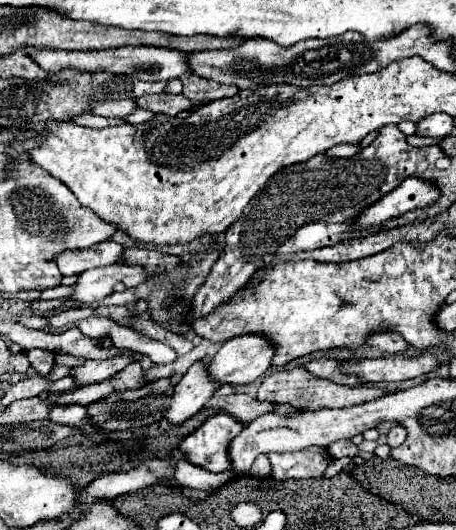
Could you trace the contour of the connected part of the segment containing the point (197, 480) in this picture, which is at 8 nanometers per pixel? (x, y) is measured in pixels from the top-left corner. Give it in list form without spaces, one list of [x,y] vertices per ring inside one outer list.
[[[179,459],[179,463],[175,465],[175,479],[181,485],[187,487],[195,487],[195,489],[205,489],[205,487],[221,487],[225,485],[229,479],[233,477],[231,471],[227,473],[207,473],[205,469],[199,469],[197,465],[191,465],[185,459]]]

